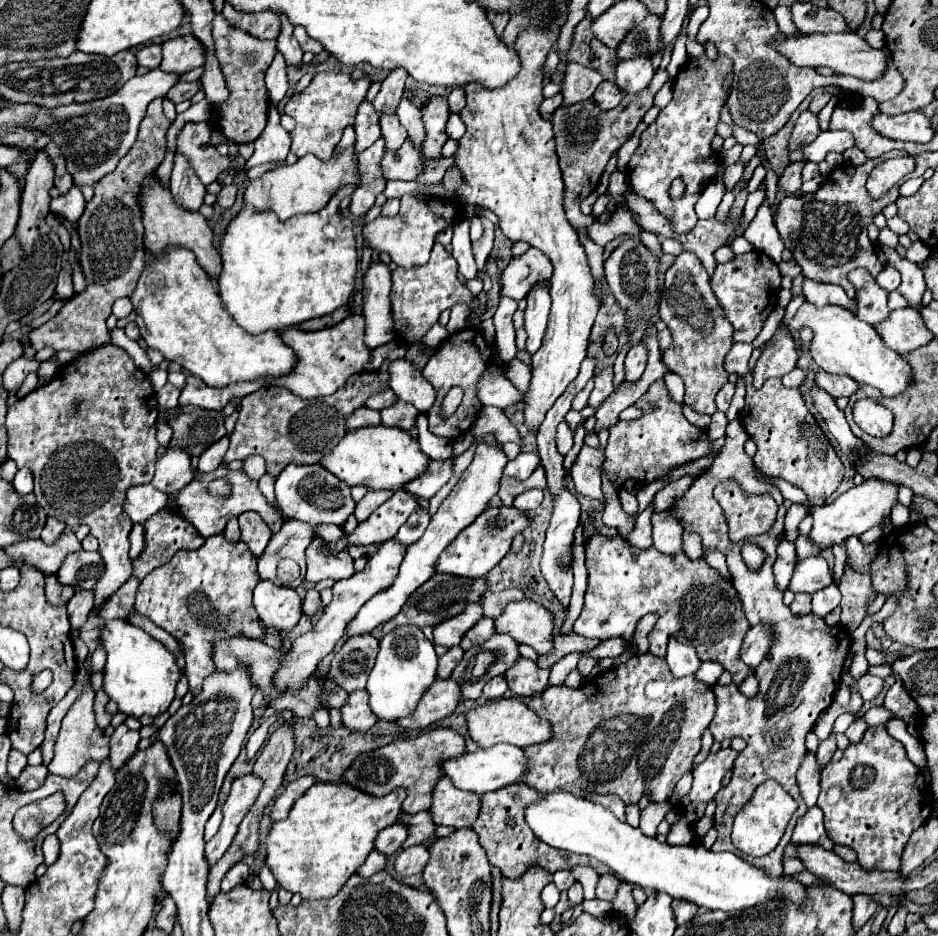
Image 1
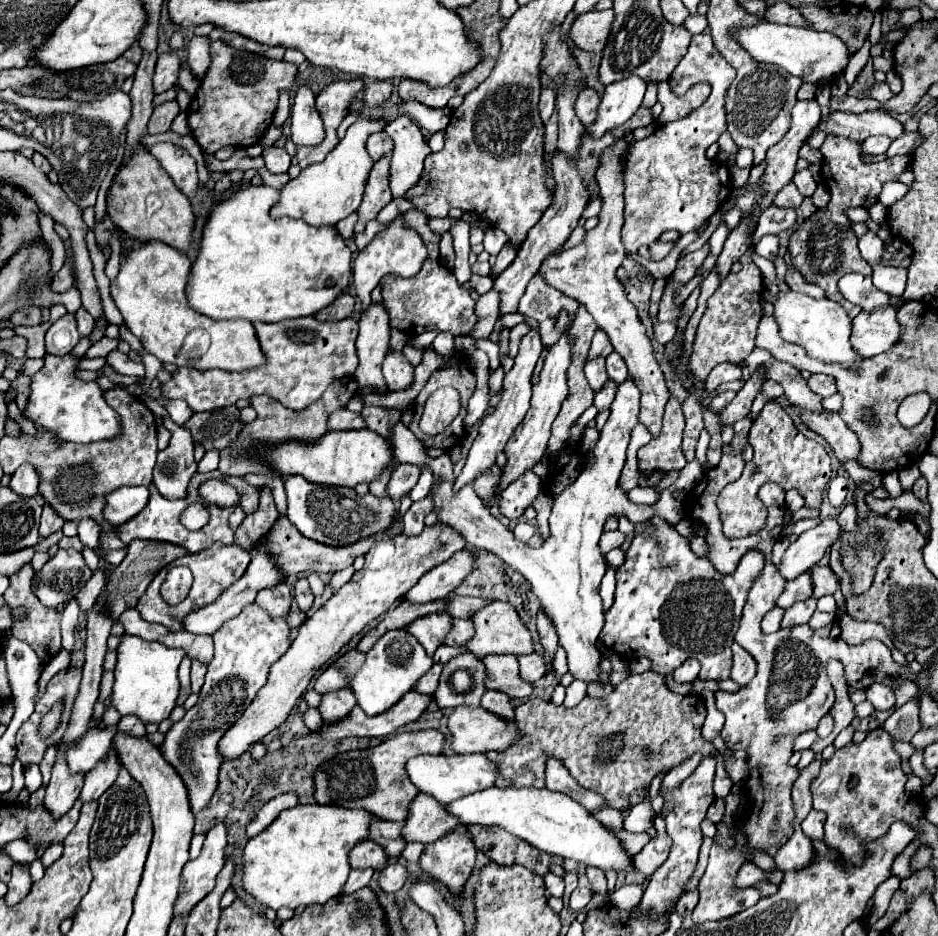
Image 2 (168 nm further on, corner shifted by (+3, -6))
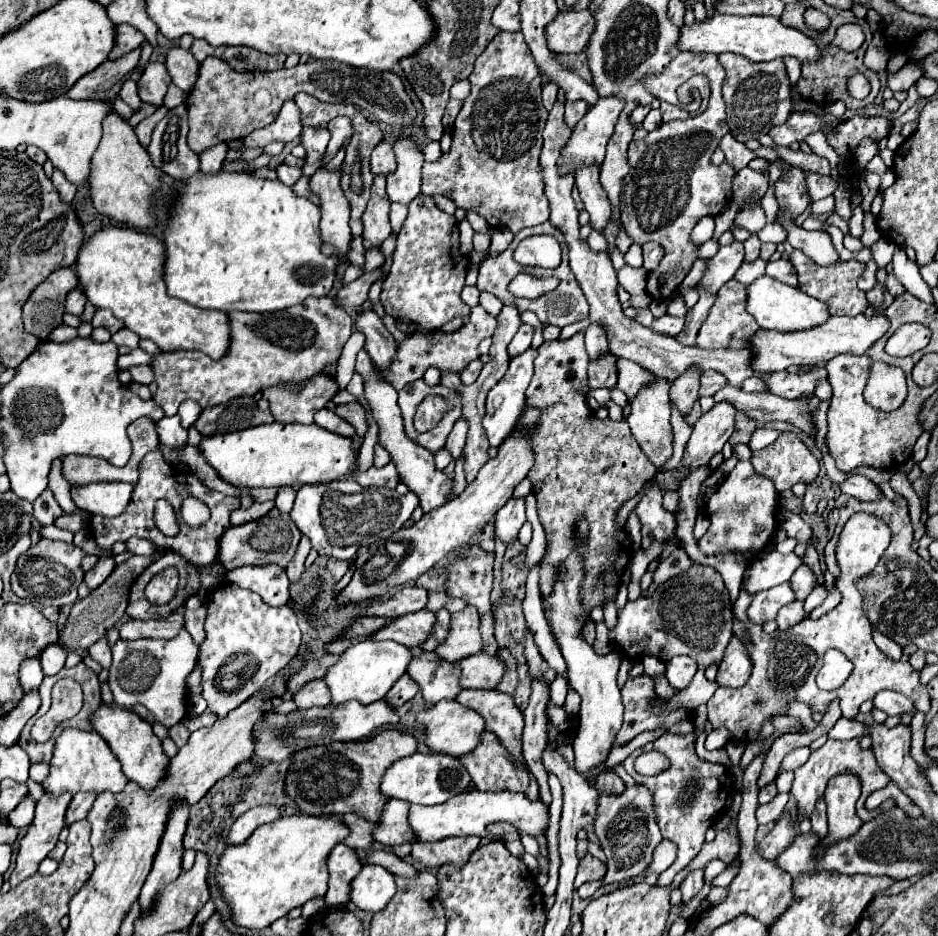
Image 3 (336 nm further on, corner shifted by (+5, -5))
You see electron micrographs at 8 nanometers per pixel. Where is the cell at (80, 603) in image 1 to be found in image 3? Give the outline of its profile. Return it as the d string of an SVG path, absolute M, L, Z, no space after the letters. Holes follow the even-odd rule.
M106 555L106 557L100 557L98 559L98 563L84 575L84 581L86 581L86 585L92 589L92 587L96 587L96 585L100 585L100 583L104 583L104 579L112 573L112 569L116 567L116 563L114 563L114 555Z

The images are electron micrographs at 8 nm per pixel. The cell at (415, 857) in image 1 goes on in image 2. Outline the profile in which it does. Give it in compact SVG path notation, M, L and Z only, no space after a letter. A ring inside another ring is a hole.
M394 862L394 864L388 864L382 872L380 872L380 878L378 878L378 884L382 890L386 892L398 892L402 890L402 886L408 882L410 878L410 872L406 870L406 866L402 866L400 862Z

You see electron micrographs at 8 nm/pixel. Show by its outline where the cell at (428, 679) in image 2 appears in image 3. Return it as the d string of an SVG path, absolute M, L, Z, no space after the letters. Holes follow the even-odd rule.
M402 675L392 689L388 691L388 695L384 697L384 701L392 707L402 707L406 701L410 701L416 693L420 691L420 687L416 687L416 683L412 683L412 679L408 679L408 675Z

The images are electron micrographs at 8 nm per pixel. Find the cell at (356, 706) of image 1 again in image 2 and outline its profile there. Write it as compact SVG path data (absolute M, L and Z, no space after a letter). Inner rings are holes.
M342 688L342 690L334 690L334 692L324 694L318 710L320 710L326 724L336 724L338 720L344 720L346 716L350 716L350 710L354 706L356 706L354 692L348 688Z

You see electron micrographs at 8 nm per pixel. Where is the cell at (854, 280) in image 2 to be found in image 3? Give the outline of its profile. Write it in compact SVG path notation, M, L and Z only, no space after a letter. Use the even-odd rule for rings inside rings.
M874 261L866 263L866 269L858 279L858 289L860 291L870 291L876 285L876 269L878 269L878 265Z

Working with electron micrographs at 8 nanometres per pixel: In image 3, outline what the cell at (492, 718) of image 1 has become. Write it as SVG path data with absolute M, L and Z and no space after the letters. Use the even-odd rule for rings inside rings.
M444 699L434 703L432 707L420 711L416 715L416 721L420 725L424 725L426 731L426 745L432 753L446 753L446 755L454 755L454 757L462 757L468 751L472 751L478 743L480 733L484 731L484 719L480 719L480 715L452 699Z

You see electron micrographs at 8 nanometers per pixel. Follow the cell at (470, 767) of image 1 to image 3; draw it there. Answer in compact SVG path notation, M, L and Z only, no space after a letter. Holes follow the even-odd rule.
M414 753L410 757L404 757L396 761L382 777L380 791L388 799L402 799L408 803L420 803L420 805L438 805L448 801L452 795L462 793L470 783L468 771L464 771L464 765L458 757L444 755L444 753Z

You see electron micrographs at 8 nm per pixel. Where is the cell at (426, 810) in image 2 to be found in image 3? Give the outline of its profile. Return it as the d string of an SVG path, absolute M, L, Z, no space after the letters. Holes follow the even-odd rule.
M396 799L386 801L380 821L372 831L372 839L388 847L416 843L416 839L412 839L412 831L408 831L408 807L408 803L396 803Z

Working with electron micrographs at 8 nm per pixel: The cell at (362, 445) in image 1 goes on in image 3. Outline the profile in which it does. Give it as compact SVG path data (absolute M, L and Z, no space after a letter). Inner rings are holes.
M270 423L258 425L244 431L224 433L224 435L204 435L198 445L200 455L208 465L214 467L220 479L234 487L286 487L286 485L306 485L306 483L324 483L342 477L348 467L354 463L356 455L352 453L352 441L338 437L330 431L322 431L316 425L300 425L300 423Z

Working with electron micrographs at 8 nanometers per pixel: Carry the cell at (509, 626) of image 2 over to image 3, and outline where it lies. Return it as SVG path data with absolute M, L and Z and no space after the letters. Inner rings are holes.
M466 605L466 609L452 613L450 619L450 631L448 637L444 639L444 643L440 647L436 647L436 655L444 661L456 661L456 659L464 659L464 655L474 655L482 651L482 643L480 643L480 619L478 619L478 611L472 605Z

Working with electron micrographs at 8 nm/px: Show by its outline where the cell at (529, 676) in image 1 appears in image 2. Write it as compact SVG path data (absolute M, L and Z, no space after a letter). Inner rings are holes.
M484 656L486 688L500 690L514 700L526 700L532 694L532 684L522 680L516 656Z

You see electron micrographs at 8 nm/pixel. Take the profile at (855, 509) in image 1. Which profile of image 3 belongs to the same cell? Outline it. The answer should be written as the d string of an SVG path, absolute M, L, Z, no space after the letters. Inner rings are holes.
M778 551L762 553L750 567L746 577L742 579L742 587L746 593L756 595L760 591L772 589L776 585L788 583L796 567L802 565L802 559L796 557L796 553L782 555Z

